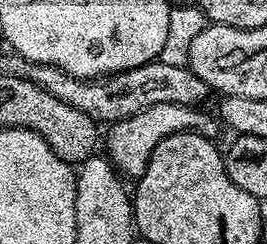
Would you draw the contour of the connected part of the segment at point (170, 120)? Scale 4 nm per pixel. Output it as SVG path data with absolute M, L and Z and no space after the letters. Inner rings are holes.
M164 103L163 105L151 105L131 117L121 119L108 128L109 136L104 136L103 147L107 152L107 158L122 176L130 175L133 181L140 179L151 161L151 153L163 137L173 135L177 131L198 131L203 137L216 140L217 134L223 131L222 124L216 114L208 115L196 106L188 107L178 103Z

